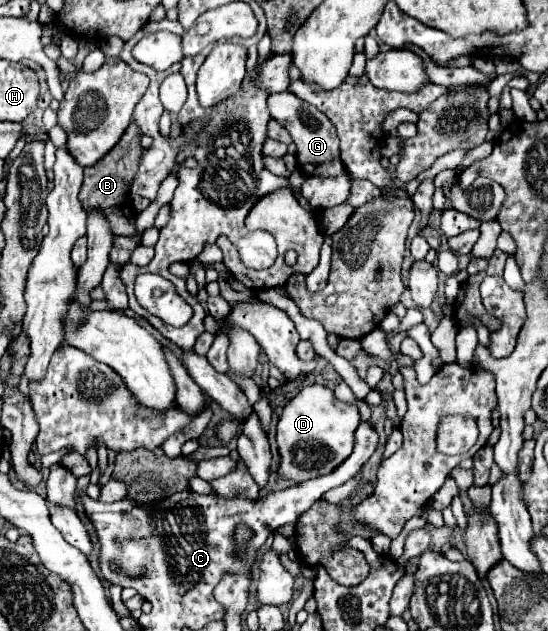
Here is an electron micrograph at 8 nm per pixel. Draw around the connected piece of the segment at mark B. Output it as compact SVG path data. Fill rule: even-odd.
M130 124L126 134L122 136L122 142L118 142L118 146L114 146L114 150L110 150L110 154L106 154L106 158L102 158L102 162L96 162L94 166L84 168L84 184L80 190L80 200L82 206L94 208L100 206L106 216L110 218L110 226L114 234L124 234L124 236L132 236L136 234L136 214L130 208L130 194L128 194L128 186L138 170L138 162L144 154L144 148L140 146L140 138L142 132L138 130L136 124Z

